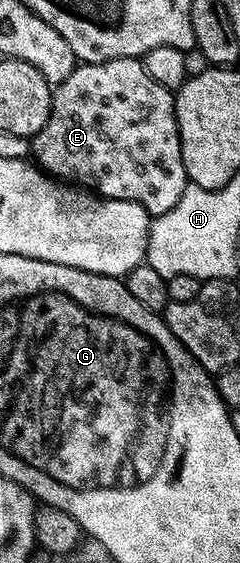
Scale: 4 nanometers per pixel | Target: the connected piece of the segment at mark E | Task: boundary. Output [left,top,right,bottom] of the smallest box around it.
[30,58,189,216]

